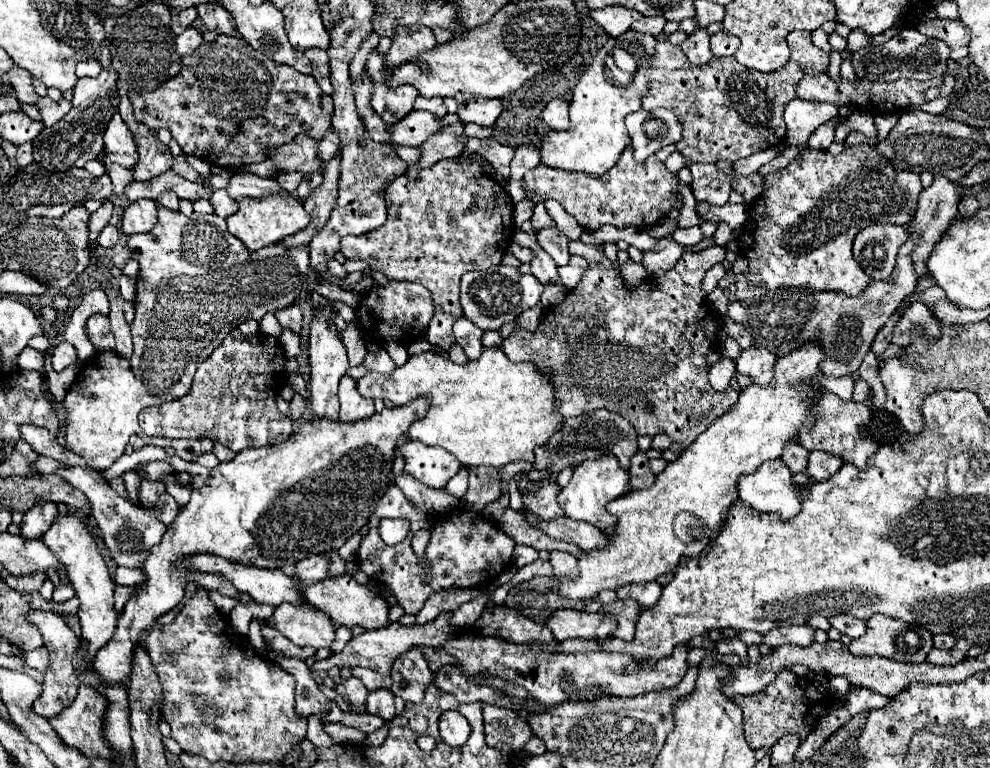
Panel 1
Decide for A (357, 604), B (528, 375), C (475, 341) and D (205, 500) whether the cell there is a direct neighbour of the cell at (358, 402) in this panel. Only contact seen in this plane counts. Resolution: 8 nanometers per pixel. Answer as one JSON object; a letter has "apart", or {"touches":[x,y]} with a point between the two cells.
{"A":"apart","B":{"touches":[361,394]},"C":"apart","D":{"touches":[357,420]}}

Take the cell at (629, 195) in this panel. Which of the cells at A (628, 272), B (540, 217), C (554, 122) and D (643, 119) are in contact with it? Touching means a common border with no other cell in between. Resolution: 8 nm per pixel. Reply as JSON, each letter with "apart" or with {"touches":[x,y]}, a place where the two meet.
{"A":"apart","B":{"touches":[533,207]},"C":"apart","D":{"touches":[639,160]}}

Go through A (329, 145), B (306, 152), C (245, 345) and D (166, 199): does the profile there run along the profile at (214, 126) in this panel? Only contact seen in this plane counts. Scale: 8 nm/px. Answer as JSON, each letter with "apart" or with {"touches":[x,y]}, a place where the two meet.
{"A":{"touches":[324,134]},"B":{"touches":[290,141]},"C":"apart","D":"apart"}

